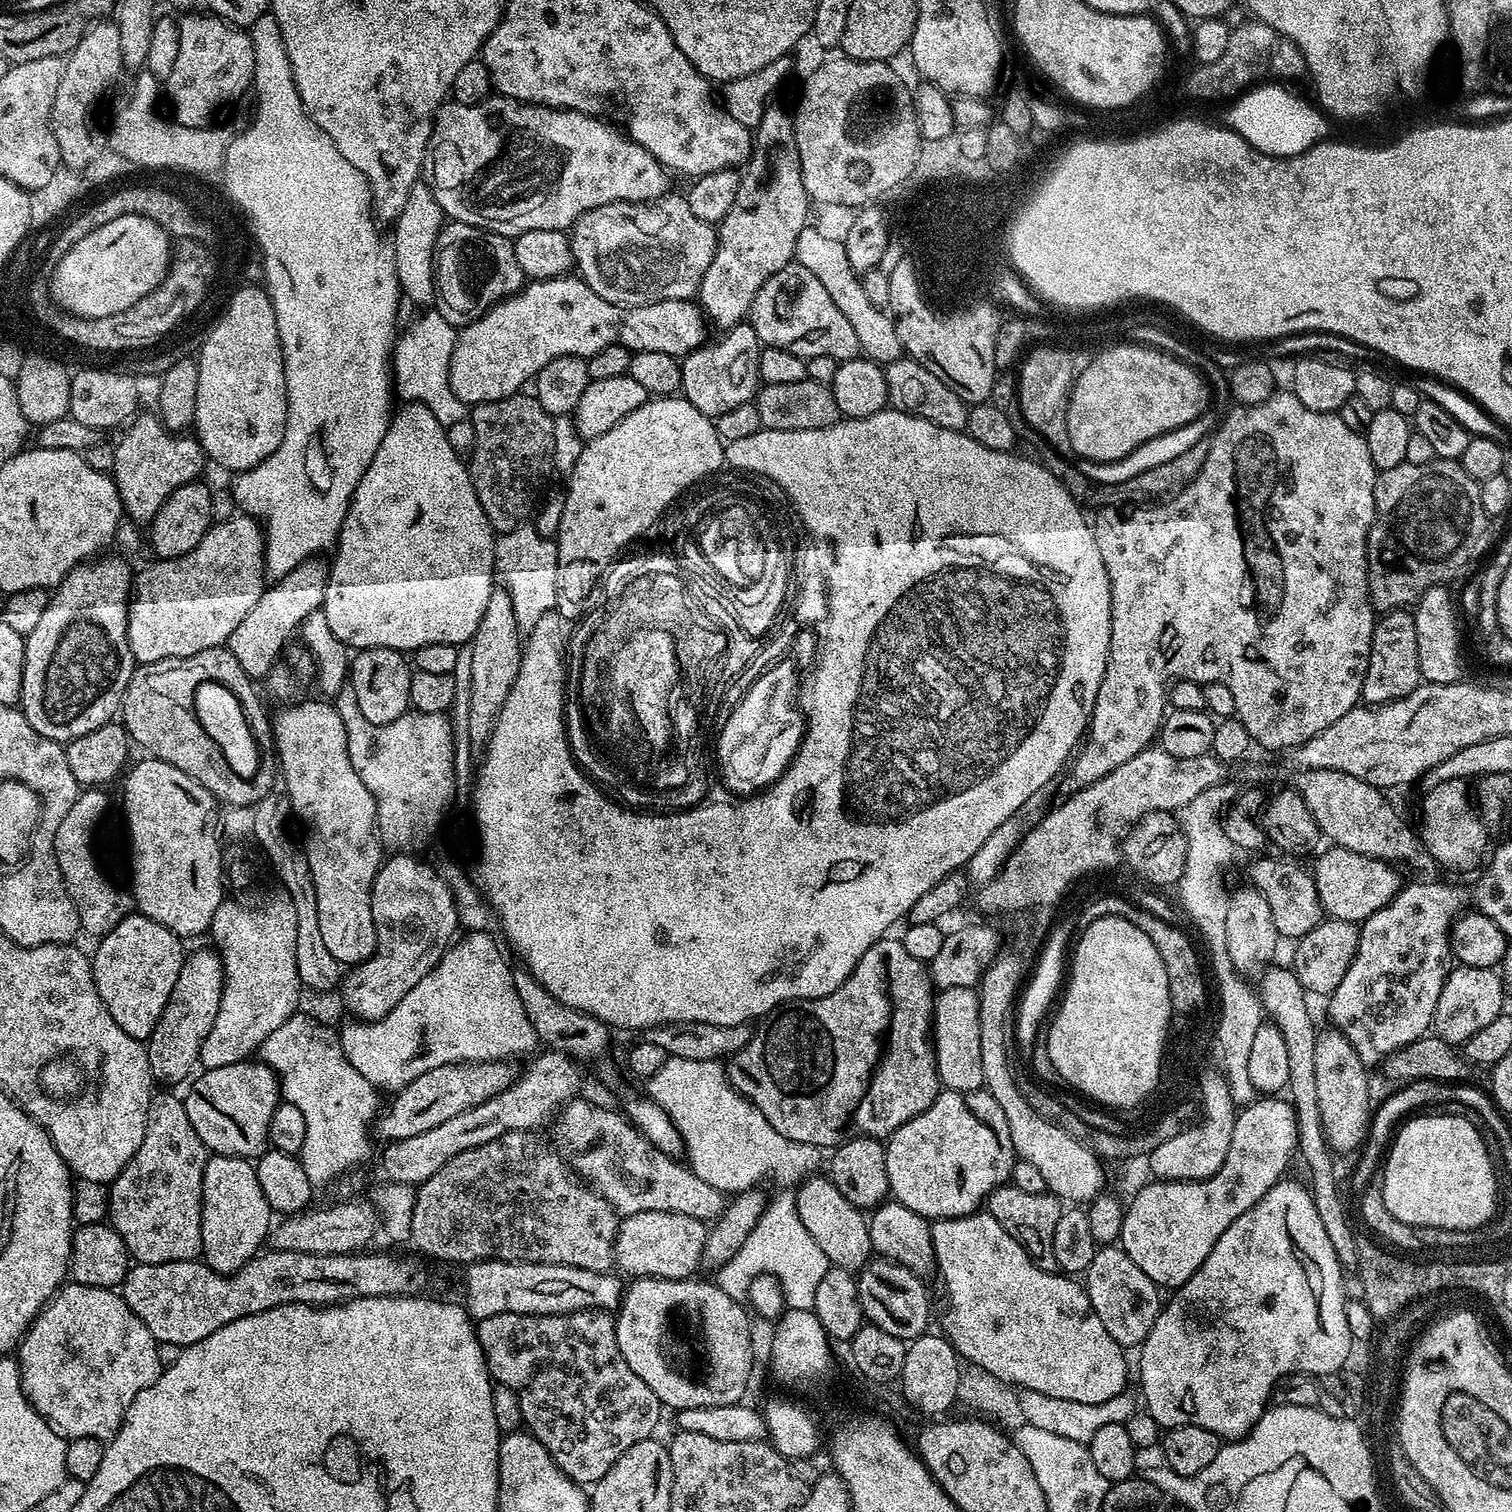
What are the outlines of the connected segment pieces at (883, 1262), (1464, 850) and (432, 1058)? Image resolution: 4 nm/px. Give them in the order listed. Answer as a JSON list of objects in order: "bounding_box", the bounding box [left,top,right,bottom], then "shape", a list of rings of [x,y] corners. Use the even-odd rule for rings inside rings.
[{"bounding_box":[857,1257,930,1342],"shape":[[[875,1257],[861,1269],[857,1277],[859,1300],[865,1319],[873,1326],[905,1342],[911,1342],[927,1333],[930,1320],[928,1292],[917,1273],[896,1260]]]},{"bounding_box":[1418,780,1490,872],"shape":[[[1451,780],[1430,789],[1425,795],[1428,797],[1424,800],[1424,817],[1421,818],[1420,824],[1418,823],[1420,841],[1432,855],[1433,861],[1444,868],[1453,868],[1456,872],[1468,872],[1476,867],[1479,869],[1489,851],[1490,843],[1490,837],[1479,815],[1460,816],[1467,810],[1468,804],[1470,808],[1470,796],[1469,793],[1468,796],[1464,793],[1464,788],[1465,785],[1461,781]]]},{"bounding_box":[339,931,537,1094],"shape":[[[491,931],[461,935],[444,957],[381,1020],[366,1020],[339,1029],[350,1066],[377,1090],[395,1094],[414,1078],[447,1064],[511,1061],[537,1047],[536,1031],[514,990],[513,965],[508,965]]]}]

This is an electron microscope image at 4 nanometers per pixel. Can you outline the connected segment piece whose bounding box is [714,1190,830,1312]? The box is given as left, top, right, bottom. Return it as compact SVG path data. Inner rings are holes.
M780 1190L776 1197L767 1201L767 1207L764 1213L758 1218L757 1225L742 1244L742 1248L714 1272L714 1283L722 1290L722 1294L730 1294L730 1298L744 1302L747 1301L750 1282L759 1276L775 1276L780 1281L780 1286L784 1290L784 1299L788 1308L797 1308L798 1310L812 1311L814 1306L814 1290L818 1290L818 1282L826 1278L830 1265L826 1254L822 1254L818 1242L810 1238L810 1230L802 1226L802 1218L798 1218L796 1209L796 1194L792 1190Z

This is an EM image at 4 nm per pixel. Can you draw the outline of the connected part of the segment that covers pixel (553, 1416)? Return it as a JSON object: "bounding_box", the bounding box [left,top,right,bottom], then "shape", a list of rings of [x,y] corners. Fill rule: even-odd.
{"bounding_box":[476,1308,660,1486],"shape":[[[591,1308],[561,1316],[494,1314],[476,1324],[476,1337],[488,1363],[488,1375],[496,1384],[514,1390],[522,1410],[523,1427],[546,1446],[558,1470],[575,1484],[594,1486],[630,1446],[649,1439],[660,1424],[660,1400],[654,1390],[630,1370],[630,1362],[622,1356],[612,1312]]]}

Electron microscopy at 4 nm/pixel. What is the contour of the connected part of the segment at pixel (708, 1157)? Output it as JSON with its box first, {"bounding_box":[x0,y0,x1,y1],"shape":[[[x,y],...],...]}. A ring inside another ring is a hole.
{"bounding_box":[646,1057,822,1194],"shape":[[[668,1057],[666,1066],[658,1070],[646,1081],[646,1095],[653,1100],[674,1122],[678,1134],[684,1143],[683,1155],[686,1163],[702,1182],[710,1182],[710,1186],[719,1188],[725,1194],[737,1194],[745,1189],[755,1189],[768,1175],[780,1183],[780,1186],[796,1186],[815,1176],[821,1171],[822,1149],[802,1142],[794,1142],[782,1138],[766,1118],[762,1118],[762,1110],[749,1102],[740,1091],[728,1080],[725,1065],[718,1060],[695,1060],[694,1058]]]}

